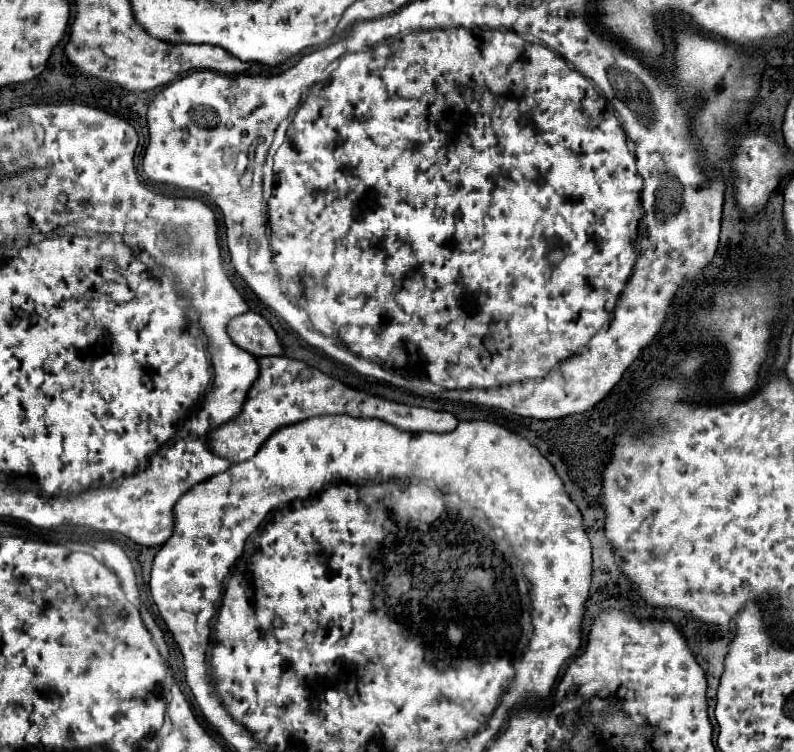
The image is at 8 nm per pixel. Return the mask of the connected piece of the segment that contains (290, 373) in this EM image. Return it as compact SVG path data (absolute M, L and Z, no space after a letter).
M265 356L259 360L259 378L253 382L241 412L231 424L221 424L207 434L209 448L215 456L233 464L243 462L261 448L261 444L279 428L303 422L323 414L349 414L355 418L379 418L405 432L451 432L459 422L449 412L437 412L419 406L407 406L379 396L371 396L345 386L321 370L287 356Z

